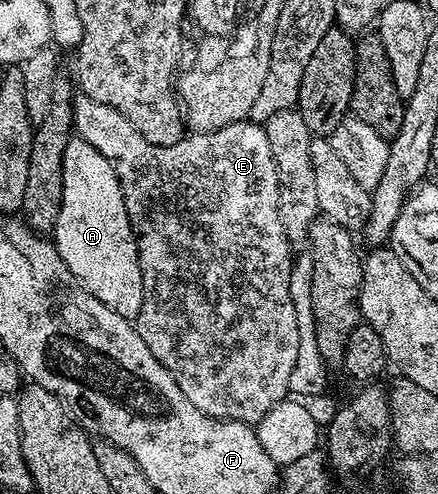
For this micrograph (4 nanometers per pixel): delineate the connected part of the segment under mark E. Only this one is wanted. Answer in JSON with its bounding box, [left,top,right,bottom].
[73,96,299,424]

